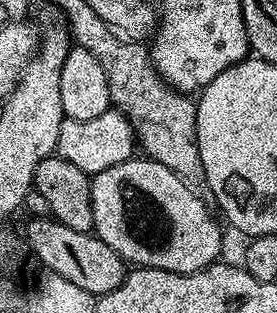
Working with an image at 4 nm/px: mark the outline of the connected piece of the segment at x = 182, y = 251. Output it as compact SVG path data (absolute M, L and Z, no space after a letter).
M135 157L120 165L112 165L112 169L104 169L92 176L90 192L93 234L104 241L108 249L112 249L123 261L135 268L151 267L187 275L209 267L221 256L218 254L222 251L222 231L214 220L215 212L206 208L206 203L197 190L189 187L180 176L155 160Z

